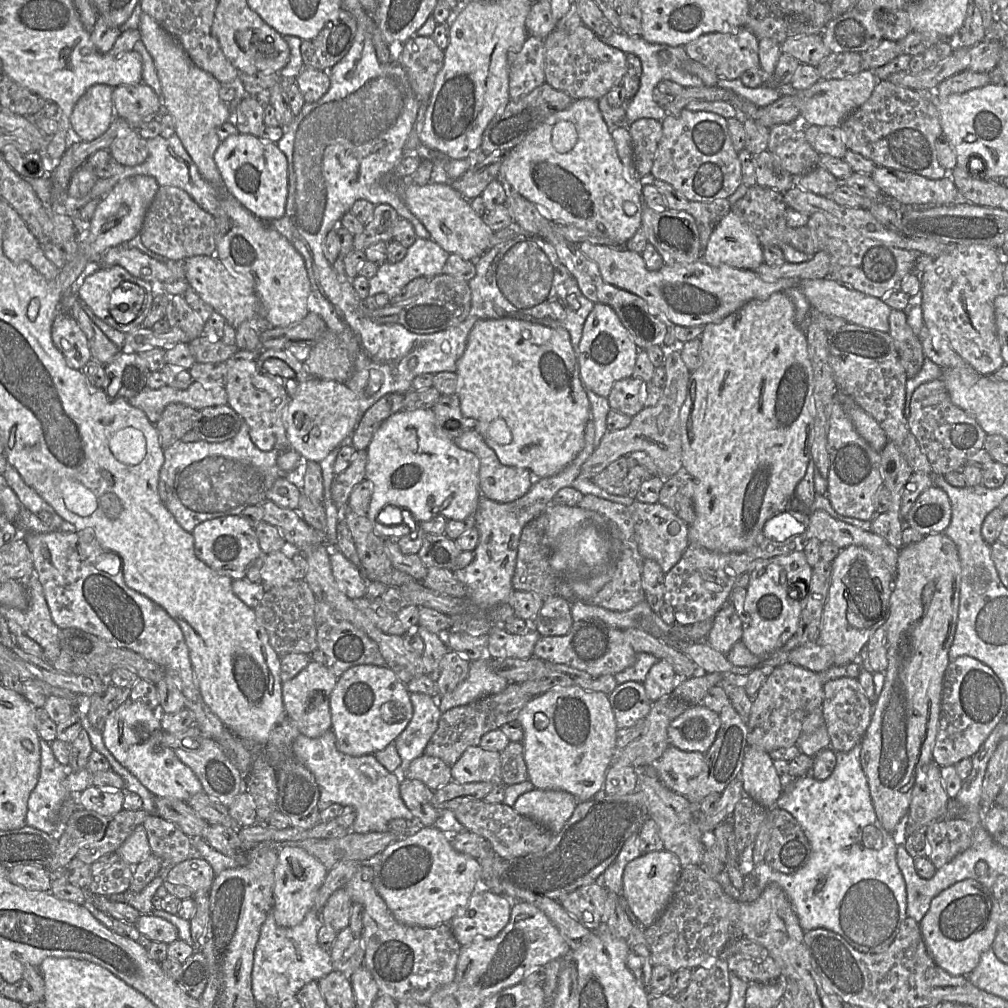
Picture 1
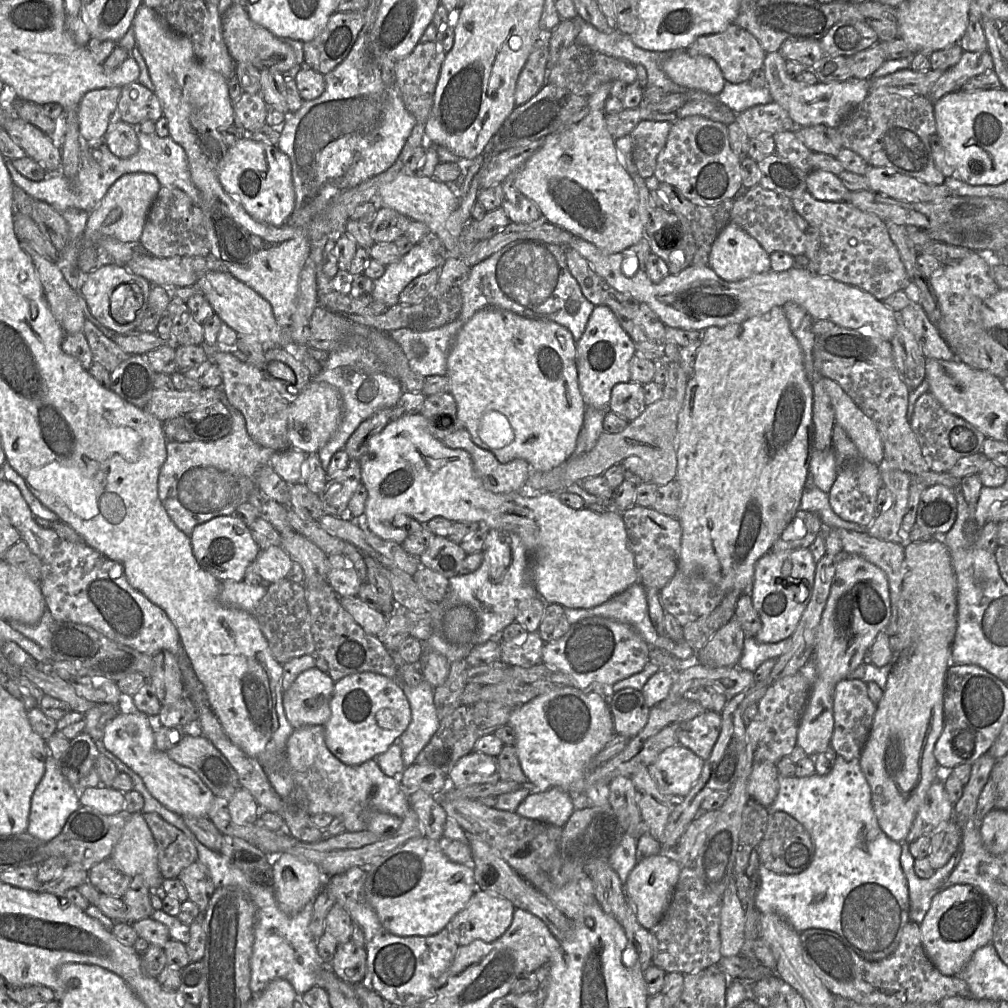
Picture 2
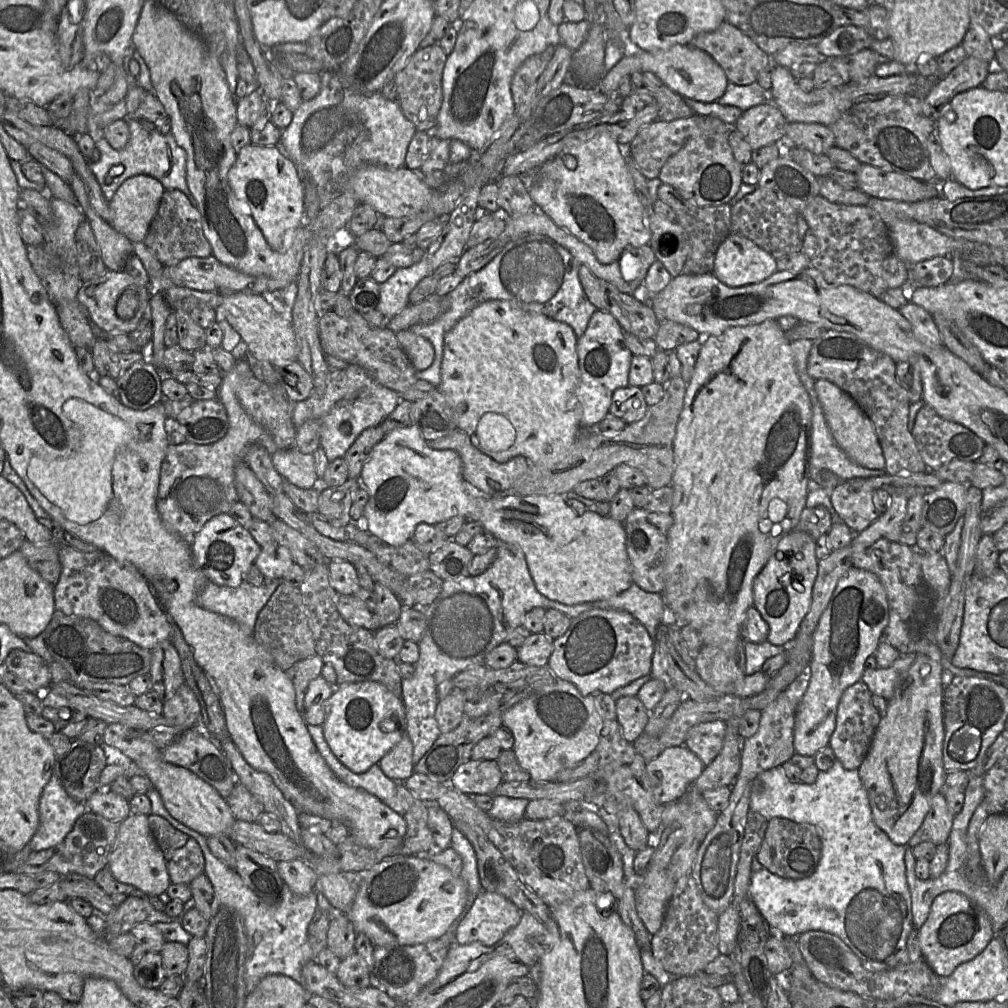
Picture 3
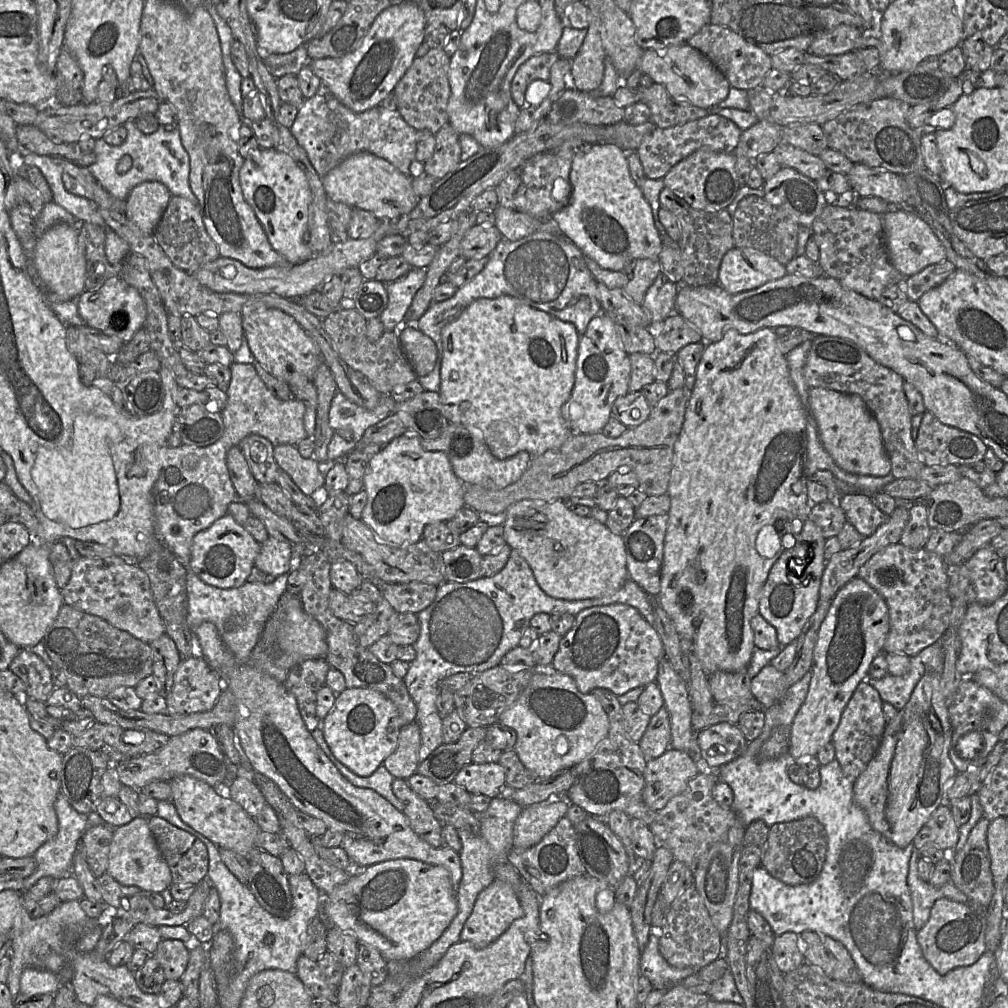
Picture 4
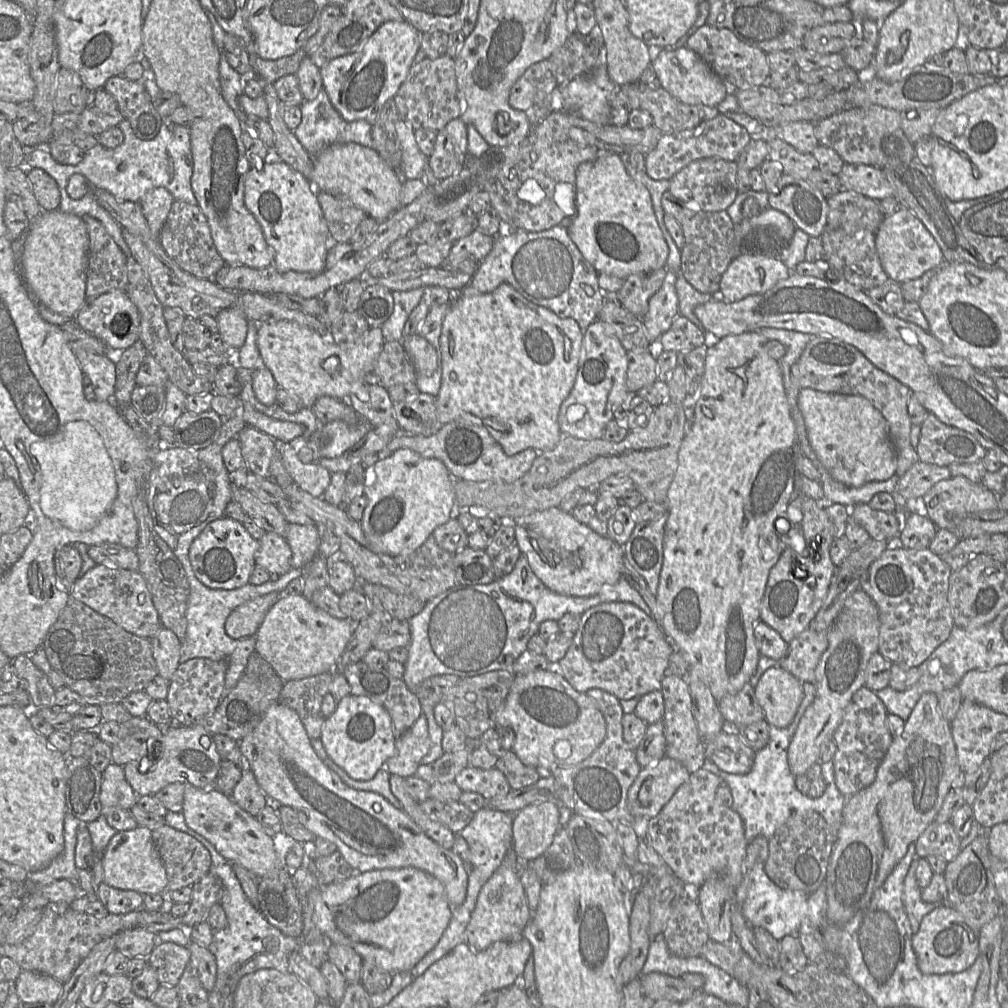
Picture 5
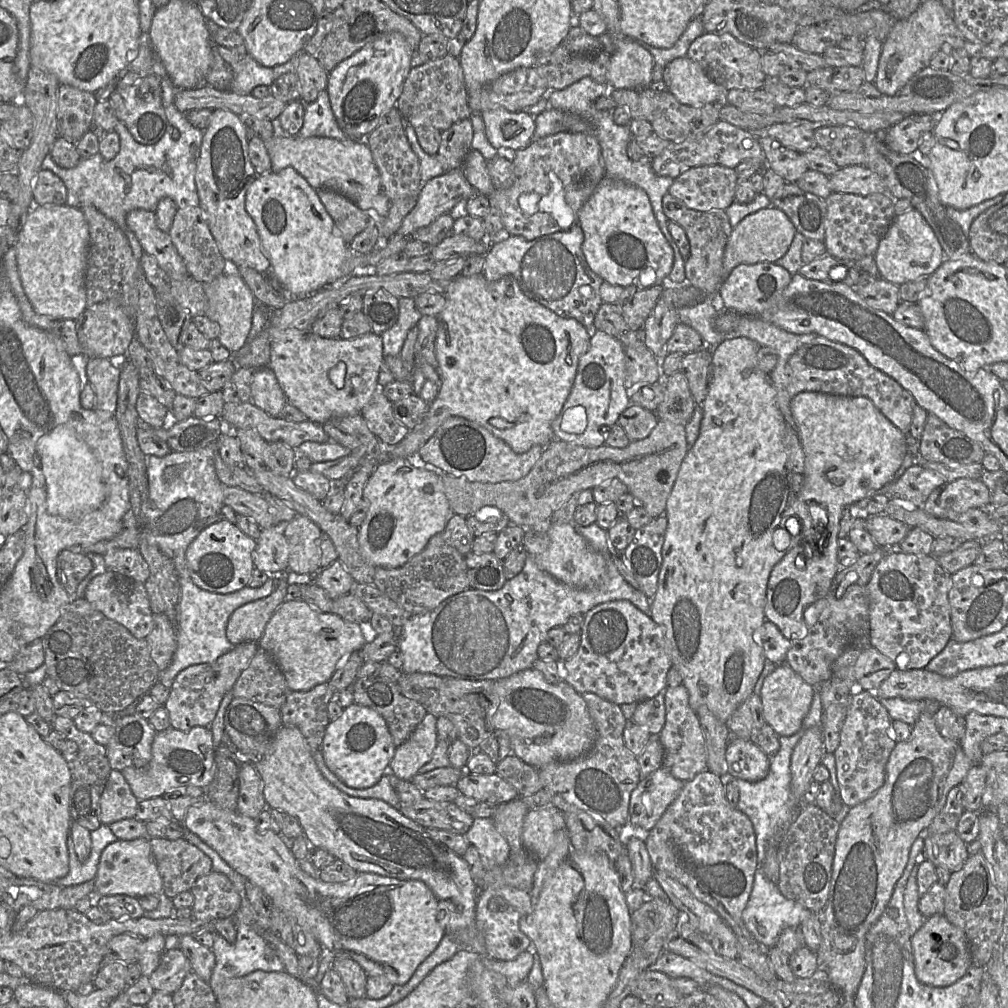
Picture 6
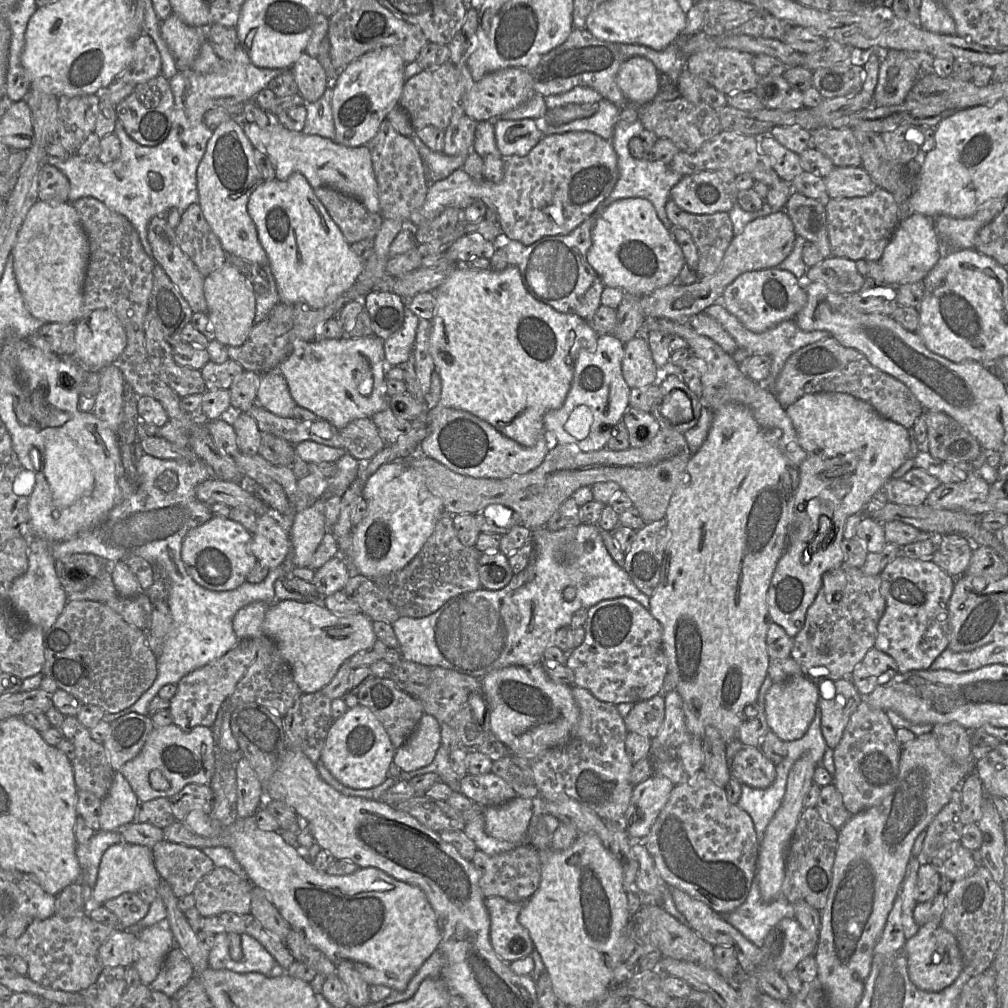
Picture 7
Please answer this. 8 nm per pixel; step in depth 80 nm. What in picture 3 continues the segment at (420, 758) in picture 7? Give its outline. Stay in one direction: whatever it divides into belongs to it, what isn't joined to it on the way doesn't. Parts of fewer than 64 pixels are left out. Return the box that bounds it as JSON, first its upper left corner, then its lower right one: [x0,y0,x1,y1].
[379,733,414,782]

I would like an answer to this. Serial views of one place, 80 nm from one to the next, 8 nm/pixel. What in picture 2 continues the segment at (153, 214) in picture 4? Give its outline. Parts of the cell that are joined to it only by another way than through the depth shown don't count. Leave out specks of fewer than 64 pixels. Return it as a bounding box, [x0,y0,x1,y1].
[84,172,161,243]

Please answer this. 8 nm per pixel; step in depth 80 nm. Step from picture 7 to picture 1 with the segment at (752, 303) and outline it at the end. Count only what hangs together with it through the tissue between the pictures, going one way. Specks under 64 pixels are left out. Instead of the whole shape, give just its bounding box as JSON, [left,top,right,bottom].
[702,210,764,270]

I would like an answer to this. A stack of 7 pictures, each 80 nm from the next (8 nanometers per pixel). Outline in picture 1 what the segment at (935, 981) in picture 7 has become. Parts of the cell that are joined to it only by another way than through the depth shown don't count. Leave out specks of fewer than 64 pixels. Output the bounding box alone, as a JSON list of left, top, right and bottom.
[919,879,998,976]

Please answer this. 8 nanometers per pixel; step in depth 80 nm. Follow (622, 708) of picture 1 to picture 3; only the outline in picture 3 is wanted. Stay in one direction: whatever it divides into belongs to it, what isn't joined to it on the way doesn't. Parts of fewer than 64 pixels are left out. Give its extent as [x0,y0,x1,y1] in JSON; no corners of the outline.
[616,696,650,743]

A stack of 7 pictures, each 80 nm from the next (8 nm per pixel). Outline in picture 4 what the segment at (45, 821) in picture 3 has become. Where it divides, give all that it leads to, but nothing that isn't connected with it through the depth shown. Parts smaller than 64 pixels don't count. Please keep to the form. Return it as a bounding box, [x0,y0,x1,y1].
[22,790,107,893]

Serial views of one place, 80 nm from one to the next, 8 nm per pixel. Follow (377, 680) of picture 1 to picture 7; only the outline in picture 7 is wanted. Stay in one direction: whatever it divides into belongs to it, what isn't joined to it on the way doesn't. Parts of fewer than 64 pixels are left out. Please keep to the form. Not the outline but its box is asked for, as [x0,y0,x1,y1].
[321,706,396,789]

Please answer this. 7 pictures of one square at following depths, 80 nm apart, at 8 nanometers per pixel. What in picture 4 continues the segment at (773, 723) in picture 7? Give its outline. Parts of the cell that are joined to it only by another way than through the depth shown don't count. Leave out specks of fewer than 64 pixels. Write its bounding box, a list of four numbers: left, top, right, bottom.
[750,665,786,708]

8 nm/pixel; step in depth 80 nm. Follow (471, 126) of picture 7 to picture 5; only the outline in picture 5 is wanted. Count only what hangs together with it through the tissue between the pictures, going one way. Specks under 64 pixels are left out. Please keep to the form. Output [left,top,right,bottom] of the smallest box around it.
[425,118,467,186]

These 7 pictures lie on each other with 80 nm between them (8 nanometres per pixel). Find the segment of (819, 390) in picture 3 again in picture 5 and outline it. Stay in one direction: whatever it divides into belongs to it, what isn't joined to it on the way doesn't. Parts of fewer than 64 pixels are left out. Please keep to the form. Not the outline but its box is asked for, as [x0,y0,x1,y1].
[798,388,897,487]

